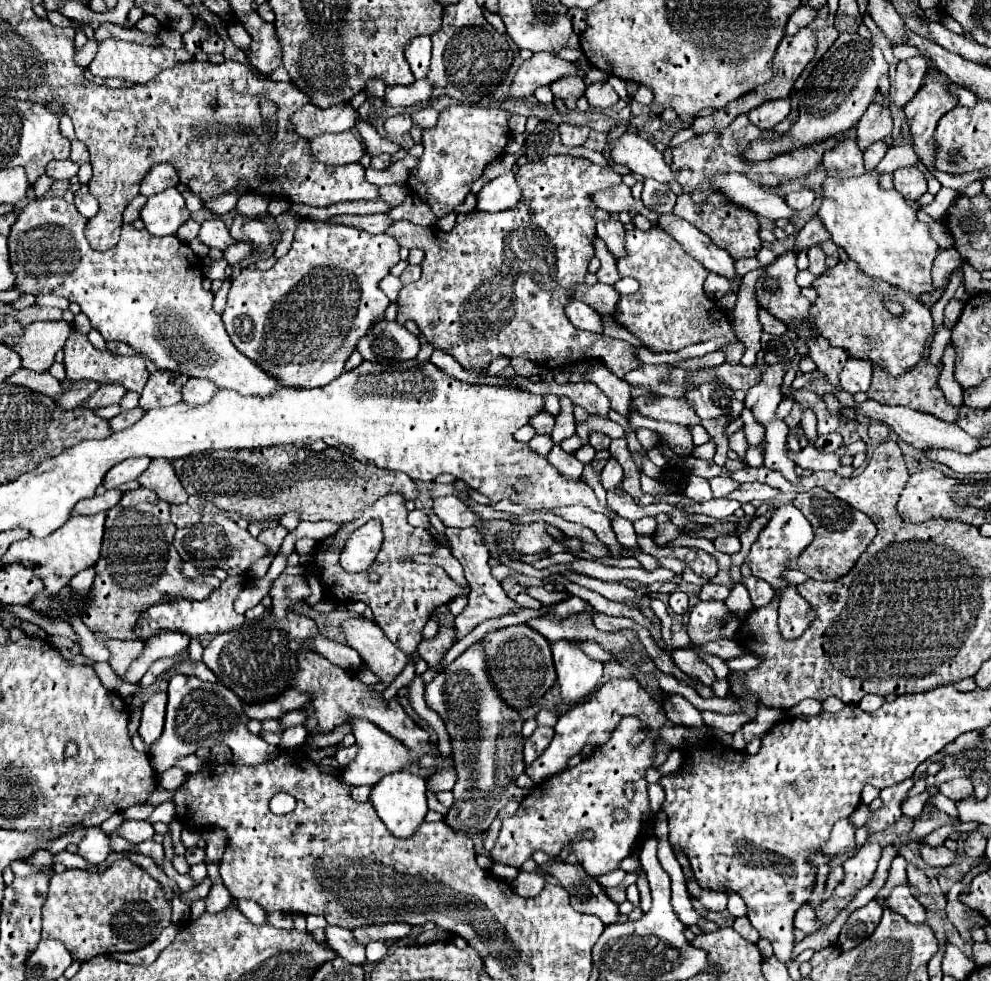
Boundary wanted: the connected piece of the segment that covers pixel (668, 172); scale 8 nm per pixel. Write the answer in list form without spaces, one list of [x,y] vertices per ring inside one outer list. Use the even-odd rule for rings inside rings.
[[[623,132],[615,140],[607,140],[611,144],[611,160],[615,164],[629,166],[629,170],[639,178],[655,178],[657,182],[671,182],[675,174],[671,166],[665,164],[663,154],[655,150],[655,146],[643,140],[635,132]]]

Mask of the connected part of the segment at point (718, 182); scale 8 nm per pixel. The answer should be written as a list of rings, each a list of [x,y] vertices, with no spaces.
[[[717,174],[713,178],[713,186],[719,192],[723,192],[731,202],[749,208],[751,212],[765,216],[769,220],[777,220],[777,218],[791,220],[795,216],[795,210],[787,206],[783,196],[755,186],[743,174]]]

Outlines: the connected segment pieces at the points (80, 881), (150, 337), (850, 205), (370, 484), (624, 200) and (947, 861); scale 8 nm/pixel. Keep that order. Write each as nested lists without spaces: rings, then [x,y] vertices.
[[[123,858],[113,862],[103,874],[87,870],[55,874],[42,907],[41,936],[63,942],[73,960],[87,962],[99,954],[139,950],[157,940],[161,930],[169,924],[171,904],[165,898],[163,886]]]
[[[41,198],[41,200],[33,200],[29,202],[23,212],[19,214],[17,222],[11,226],[11,234],[9,234],[9,260],[11,260],[11,270],[15,274],[15,288],[23,294],[33,294],[33,296],[39,296],[39,294],[55,294],[55,296],[61,296],[61,298],[67,298],[69,302],[77,302],[81,306],[81,312],[91,320],[91,326],[95,330],[101,332],[101,336],[111,342],[125,342],[129,344],[133,350],[145,354],[159,370],[167,370],[167,372],[177,372],[177,374],[185,374],[189,378],[207,378],[211,380],[217,388],[233,388],[237,390],[239,394],[243,396],[267,396],[271,392],[275,392],[275,388],[281,388],[279,380],[275,380],[273,376],[267,376],[265,372],[261,372],[261,368],[257,368],[251,360],[247,360],[247,356],[243,356],[231,342],[229,334],[225,332],[225,326],[221,322],[221,316],[215,314],[213,310],[213,292],[209,290],[203,290],[201,286],[201,280],[203,280],[203,266],[201,264],[195,264],[195,262],[201,262],[201,258],[187,246],[183,244],[177,236],[151,236],[147,230],[137,230],[133,228],[131,224],[125,224],[123,226],[123,232],[121,232],[121,240],[117,246],[113,246],[111,250],[107,252],[97,252],[89,246],[87,238],[85,238],[85,224],[87,224],[87,218],[81,216],[75,208],[75,204],[69,204],[65,202],[65,198]]]
[[[875,170],[845,180],[825,178],[819,218],[831,232],[833,242],[847,252],[865,276],[883,280],[919,300],[923,294],[937,290],[931,280],[931,268],[939,246],[929,236],[929,226],[919,222],[915,214],[917,212],[897,190],[879,188],[879,174],[875,174]]]
[[[275,444],[251,450],[203,452],[171,462],[185,492],[215,504],[223,512],[245,514],[255,522],[269,522],[289,510],[299,510],[309,522],[351,522],[361,516],[363,508],[389,492],[399,492],[415,500],[417,484],[401,472],[375,468],[343,456],[337,448],[313,452],[305,446]]]
[[[625,184],[619,186],[619,188],[613,188],[613,190],[609,190],[609,192],[599,192],[597,196],[593,196],[593,202],[595,202],[599,208],[611,212],[611,214],[613,214],[613,212],[615,212],[615,214],[619,214],[619,212],[637,212],[637,214],[647,216],[651,224],[657,224],[657,220],[659,220],[659,214],[653,212],[653,210],[649,210],[649,208],[645,208],[643,202],[635,200],[635,198],[631,196],[631,188],[625,186]]]
[[[919,840],[919,852],[927,866],[951,866],[957,860],[957,852],[945,848],[945,846],[927,846],[925,840]]]

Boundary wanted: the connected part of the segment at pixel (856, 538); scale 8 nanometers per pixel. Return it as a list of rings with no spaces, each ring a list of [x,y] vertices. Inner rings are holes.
[[[829,492],[827,494],[799,494],[793,504],[811,522],[815,530],[815,540],[807,546],[803,556],[799,556],[795,564],[791,564],[791,568],[805,572],[813,580],[837,580],[839,576],[847,574],[877,534],[875,524],[873,520],[869,520],[869,516],[851,508],[847,502],[835,498]]]

